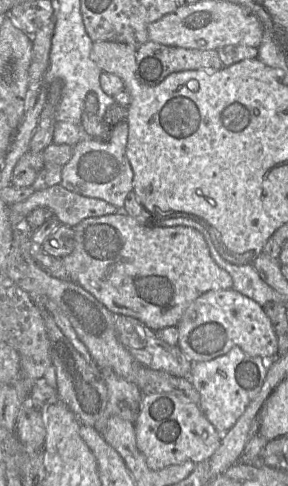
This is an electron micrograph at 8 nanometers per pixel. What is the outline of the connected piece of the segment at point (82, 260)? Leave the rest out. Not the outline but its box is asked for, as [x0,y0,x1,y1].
[62,211,233,331]

